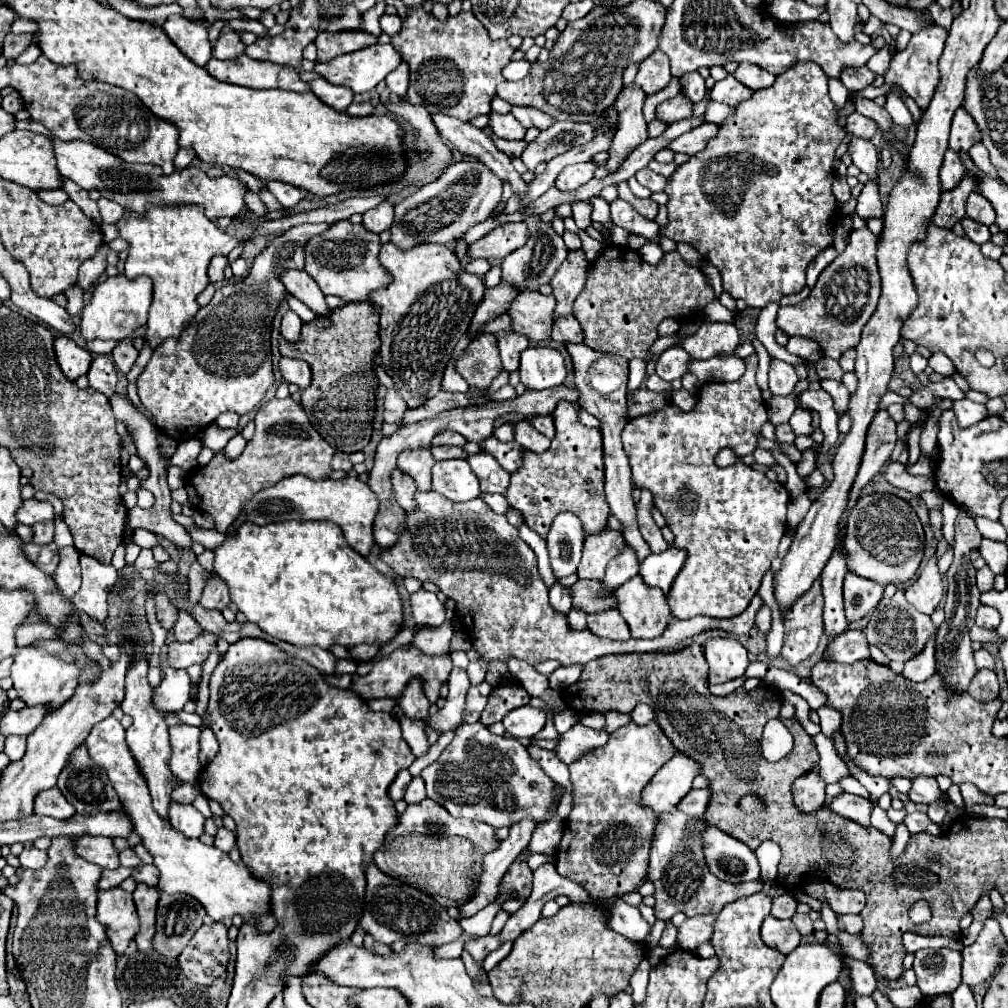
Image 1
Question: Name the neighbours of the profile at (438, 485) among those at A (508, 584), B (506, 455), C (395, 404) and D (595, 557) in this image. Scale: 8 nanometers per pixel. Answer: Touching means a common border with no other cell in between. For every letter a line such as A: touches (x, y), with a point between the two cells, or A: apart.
A: touches (453, 500)
B: apart
C: apart
D: apart

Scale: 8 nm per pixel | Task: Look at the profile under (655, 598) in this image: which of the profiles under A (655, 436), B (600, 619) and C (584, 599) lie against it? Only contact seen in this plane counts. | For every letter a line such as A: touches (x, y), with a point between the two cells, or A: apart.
A: touches (668, 605)
B: touches (625, 621)
C: touches (615, 599)

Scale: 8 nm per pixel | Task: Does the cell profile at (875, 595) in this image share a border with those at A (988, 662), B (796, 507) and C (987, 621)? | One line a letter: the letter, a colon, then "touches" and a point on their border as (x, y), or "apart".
A: apart
B: apart
C: apart

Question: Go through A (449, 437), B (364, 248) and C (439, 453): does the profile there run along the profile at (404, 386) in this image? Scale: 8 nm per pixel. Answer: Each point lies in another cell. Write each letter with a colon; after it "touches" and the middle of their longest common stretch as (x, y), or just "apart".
A: apart
B: touches (387, 274)
C: apart

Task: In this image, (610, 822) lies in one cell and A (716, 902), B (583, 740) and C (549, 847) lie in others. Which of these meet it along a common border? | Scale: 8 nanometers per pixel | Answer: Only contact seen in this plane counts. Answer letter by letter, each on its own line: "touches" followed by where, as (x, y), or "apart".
A: touches (649, 848)
B: touches (591, 750)
C: touches (560, 839)

